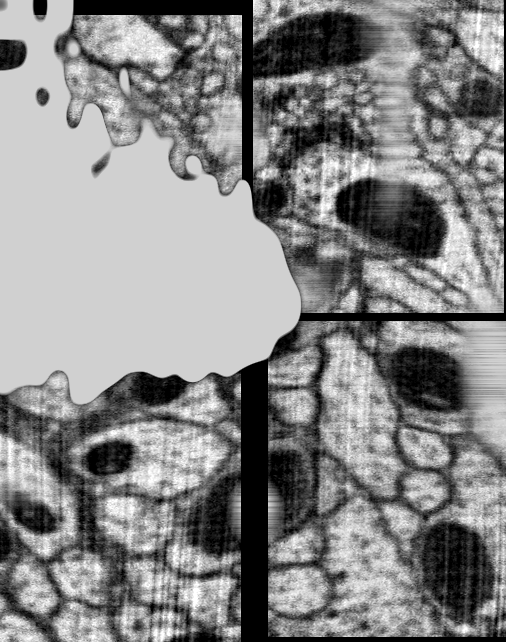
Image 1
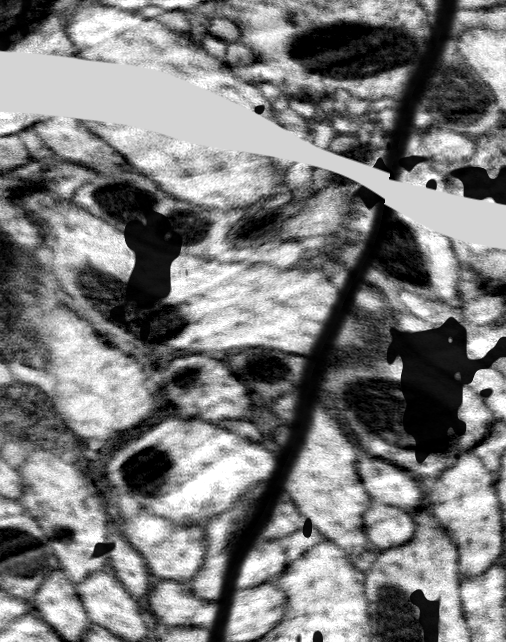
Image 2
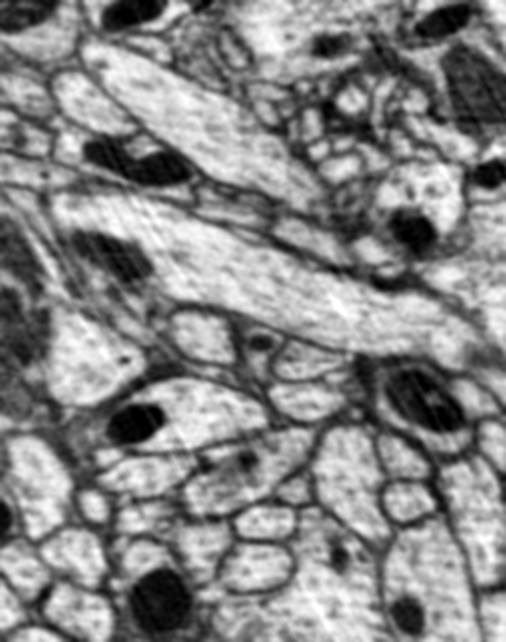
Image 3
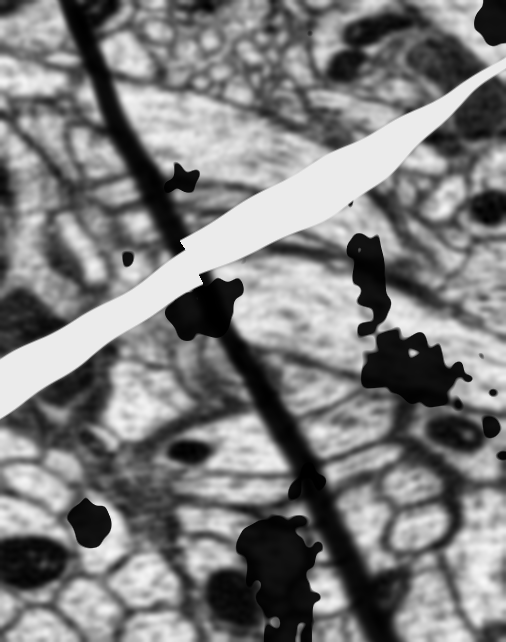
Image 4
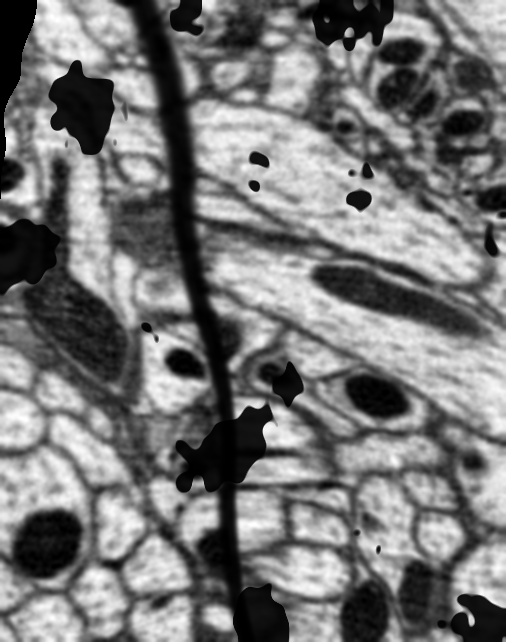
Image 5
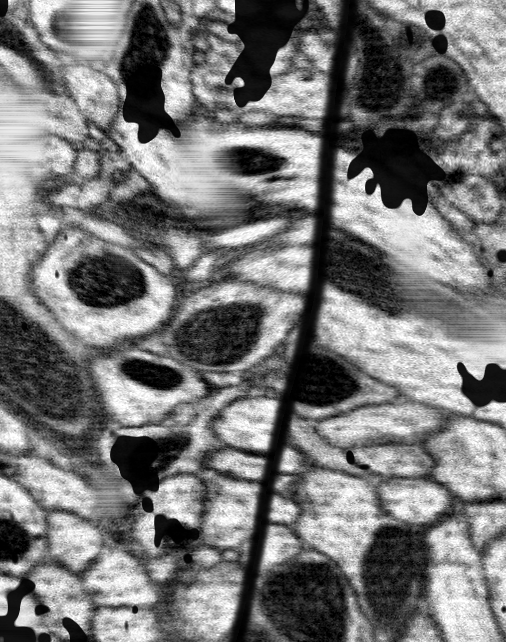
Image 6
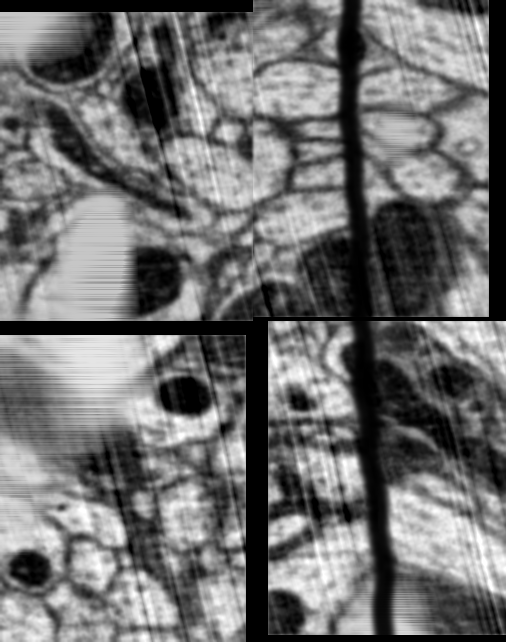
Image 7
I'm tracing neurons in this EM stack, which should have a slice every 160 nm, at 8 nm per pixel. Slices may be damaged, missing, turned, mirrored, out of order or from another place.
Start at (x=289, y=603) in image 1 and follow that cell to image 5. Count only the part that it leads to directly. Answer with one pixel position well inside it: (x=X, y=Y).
(x=314, y=572)

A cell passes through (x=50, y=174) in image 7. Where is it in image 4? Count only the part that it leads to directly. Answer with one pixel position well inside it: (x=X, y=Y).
(x=109, y=157)

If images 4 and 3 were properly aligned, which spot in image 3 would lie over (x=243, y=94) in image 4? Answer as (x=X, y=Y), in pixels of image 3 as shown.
(x=269, y=100)

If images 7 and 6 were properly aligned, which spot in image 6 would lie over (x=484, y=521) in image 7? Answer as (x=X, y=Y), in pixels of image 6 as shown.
(x=470, y=226)

